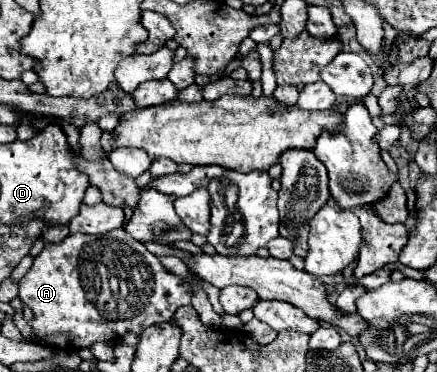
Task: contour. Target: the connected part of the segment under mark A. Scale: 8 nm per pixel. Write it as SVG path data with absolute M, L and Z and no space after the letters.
M117 228L105 236L69 234L59 244L47 244L33 260L31 270L19 282L19 298L33 310L33 318L29 320L29 326L33 328L33 344L79 350L99 340L119 340L125 332L141 334L147 326L171 320L177 308L191 304L193 290L189 290L189 284L183 278L169 274L161 266L159 258L151 254L141 242L127 236L123 228Z

